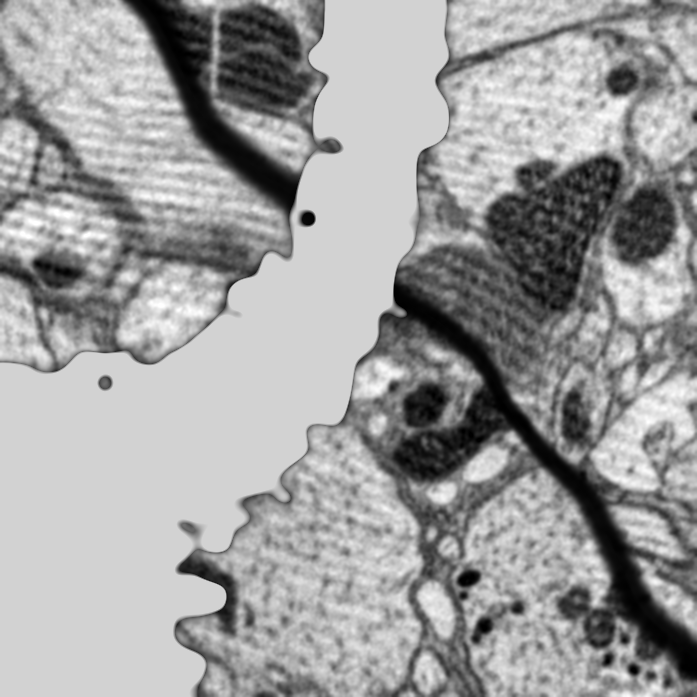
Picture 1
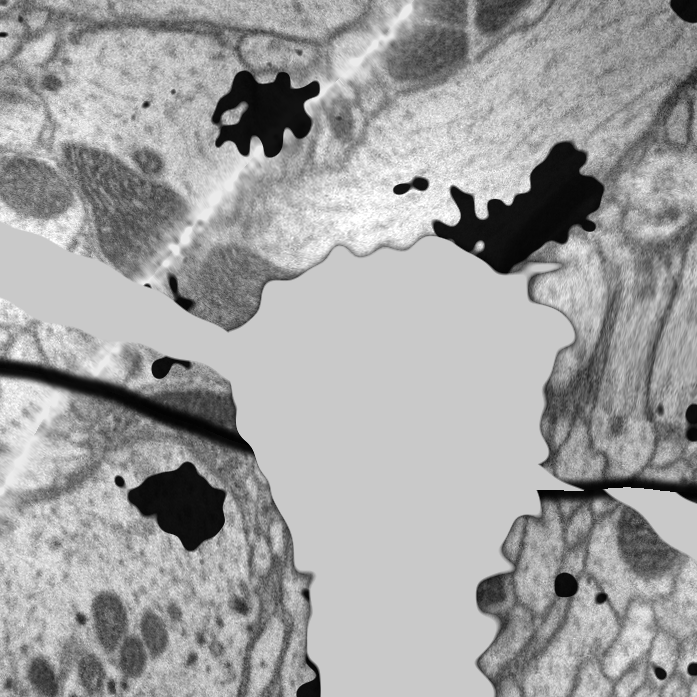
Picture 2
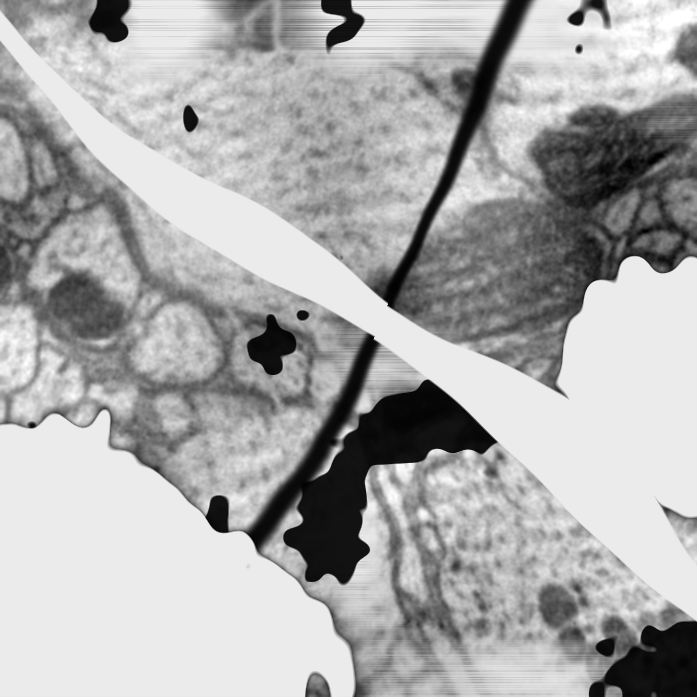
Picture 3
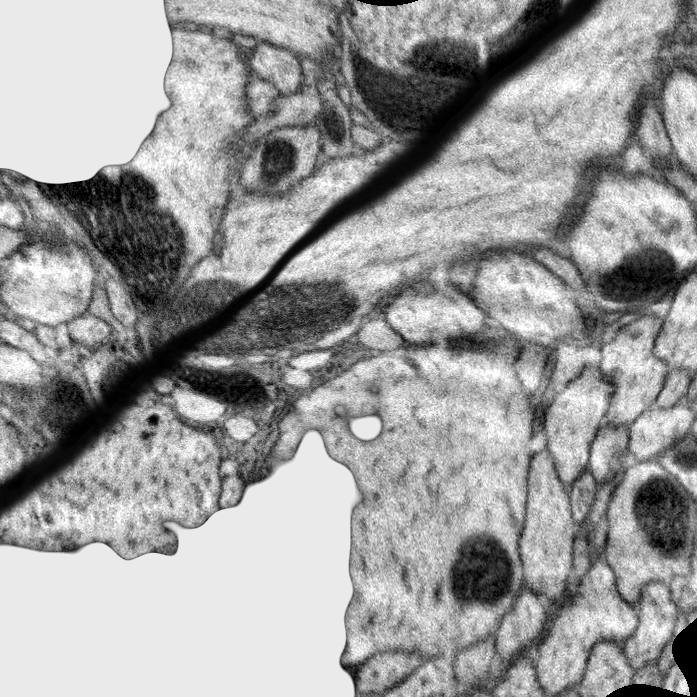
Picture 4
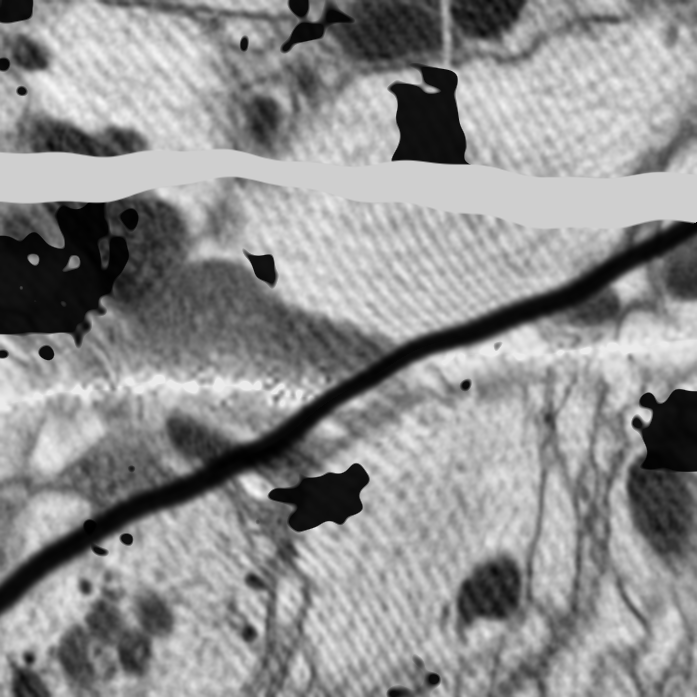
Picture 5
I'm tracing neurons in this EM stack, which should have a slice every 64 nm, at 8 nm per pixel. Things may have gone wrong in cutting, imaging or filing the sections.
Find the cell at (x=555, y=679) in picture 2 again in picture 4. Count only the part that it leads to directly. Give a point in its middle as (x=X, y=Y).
(x=602, y=612)

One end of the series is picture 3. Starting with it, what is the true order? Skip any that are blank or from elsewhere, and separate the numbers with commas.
3, 4, 5, 1, 2

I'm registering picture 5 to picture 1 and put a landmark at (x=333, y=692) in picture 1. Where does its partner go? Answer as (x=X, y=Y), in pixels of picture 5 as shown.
(x=374, y=696)

